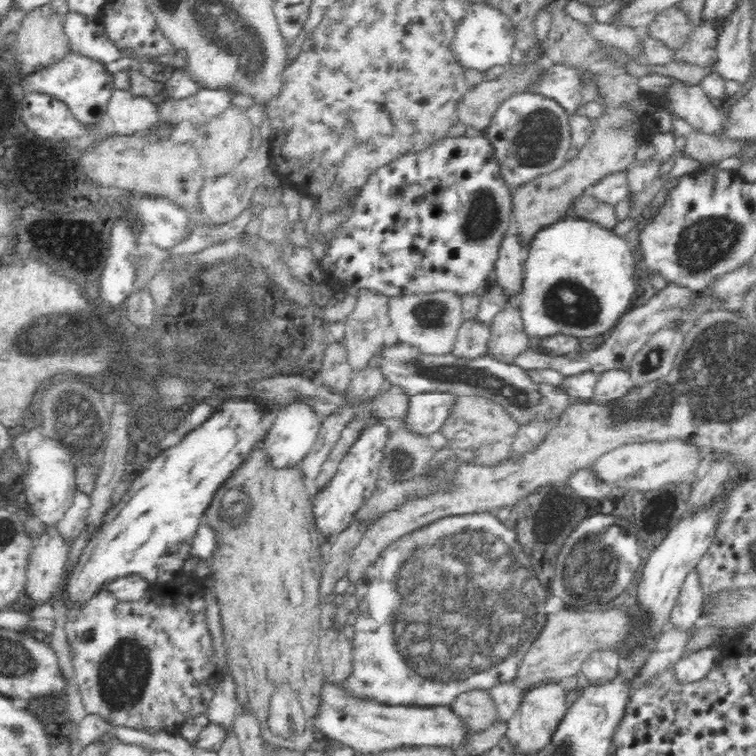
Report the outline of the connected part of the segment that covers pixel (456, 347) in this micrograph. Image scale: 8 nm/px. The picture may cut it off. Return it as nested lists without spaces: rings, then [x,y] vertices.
[[[476,318],[470,319],[464,321],[458,328],[450,352],[458,358],[470,360],[478,358],[487,354],[489,339],[490,326],[482,325]]]

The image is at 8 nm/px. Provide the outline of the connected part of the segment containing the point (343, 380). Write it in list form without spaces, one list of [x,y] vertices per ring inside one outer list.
[[[333,340],[325,349],[321,370],[317,375],[320,387],[328,387],[332,394],[347,394],[354,369],[347,361],[344,342]]]

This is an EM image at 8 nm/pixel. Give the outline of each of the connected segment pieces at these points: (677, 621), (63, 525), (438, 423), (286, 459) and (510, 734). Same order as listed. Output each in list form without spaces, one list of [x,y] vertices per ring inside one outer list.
[[[695,567],[686,576],[677,605],[674,606],[671,626],[686,630],[699,624],[705,598],[700,575]]]
[[[78,491],[73,494],[71,505],[65,515],[57,522],[56,527],[66,540],[75,540],[87,526],[86,517],[91,507],[91,495]]]
[[[425,392],[408,398],[404,422],[410,433],[427,436],[440,431],[455,396],[450,393]]]
[[[297,397],[294,404],[288,404],[286,407],[278,409],[276,419],[262,440],[265,451],[269,454],[271,463],[276,468],[300,464],[308,451],[315,445],[321,427],[316,413],[312,406],[304,403],[304,397]]]
[[[542,684],[533,689],[524,691],[520,708],[515,712],[514,717],[505,723],[504,735],[513,743],[516,750],[532,753],[534,750],[544,748],[557,730],[562,718],[569,709],[566,702],[564,688],[558,684]]]

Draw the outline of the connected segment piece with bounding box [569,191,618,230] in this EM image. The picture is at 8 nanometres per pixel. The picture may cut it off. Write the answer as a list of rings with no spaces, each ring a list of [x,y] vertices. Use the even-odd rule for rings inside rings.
[[[589,191],[575,198],[570,204],[569,213],[578,214],[580,219],[599,223],[602,228],[614,229],[618,220],[615,205],[599,201]]]

